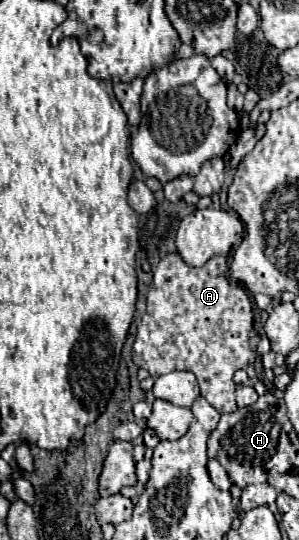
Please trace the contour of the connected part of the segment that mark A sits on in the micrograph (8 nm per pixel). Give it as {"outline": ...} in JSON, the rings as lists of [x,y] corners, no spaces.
{"outline":[[[172,253],[172,255],[166,255],[154,271],[154,281],[146,295],[146,313],[142,317],[142,325],[138,329],[138,335],[132,347],[132,361],[138,367],[146,369],[154,379],[158,375],[164,375],[176,369],[192,371],[198,379],[202,397],[220,413],[232,413],[236,411],[236,401],[234,401],[236,385],[232,381],[232,375],[234,371],[246,369],[248,365],[254,363],[254,353],[248,347],[248,339],[254,335],[252,321],[254,321],[252,301],[242,285],[230,281],[228,259],[224,255],[212,257],[202,267],[190,267],[182,261],[178,253]]]}

